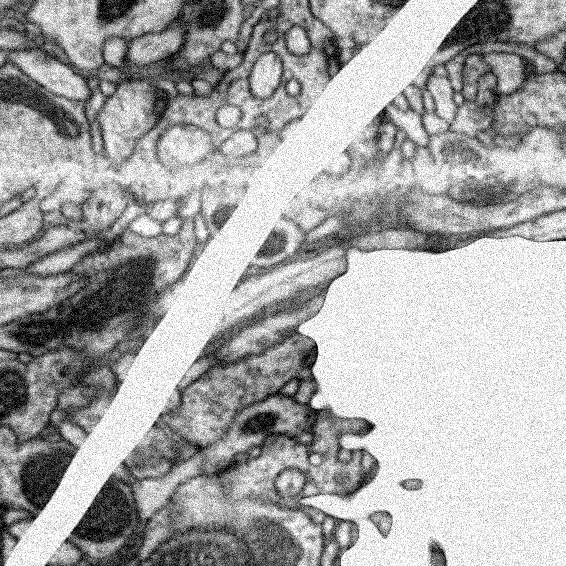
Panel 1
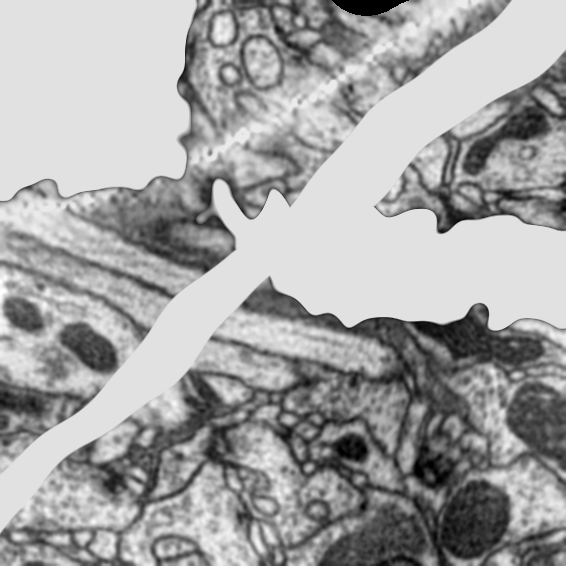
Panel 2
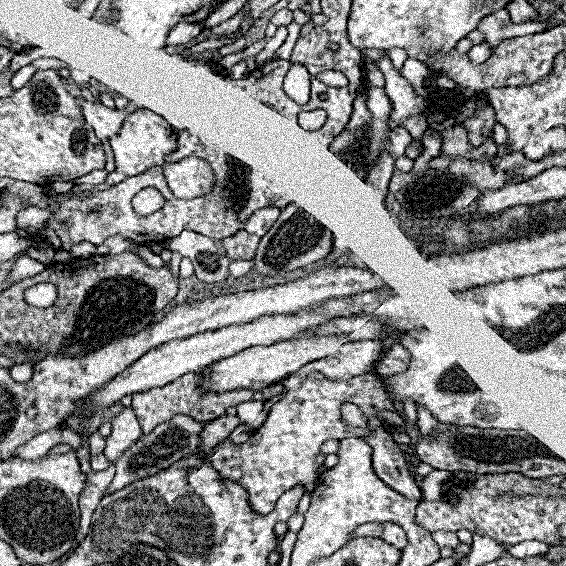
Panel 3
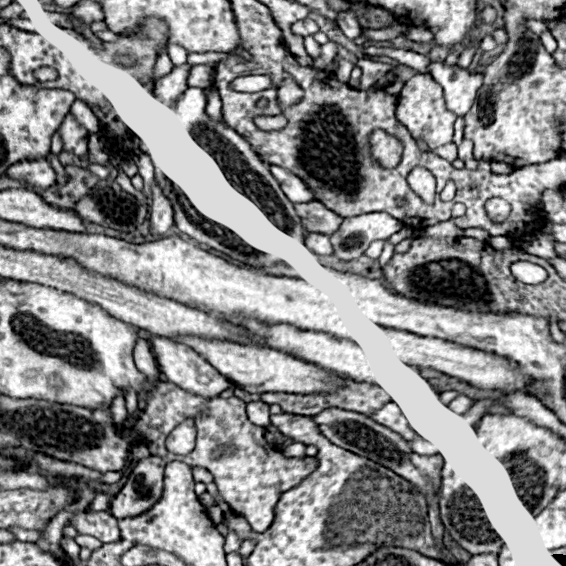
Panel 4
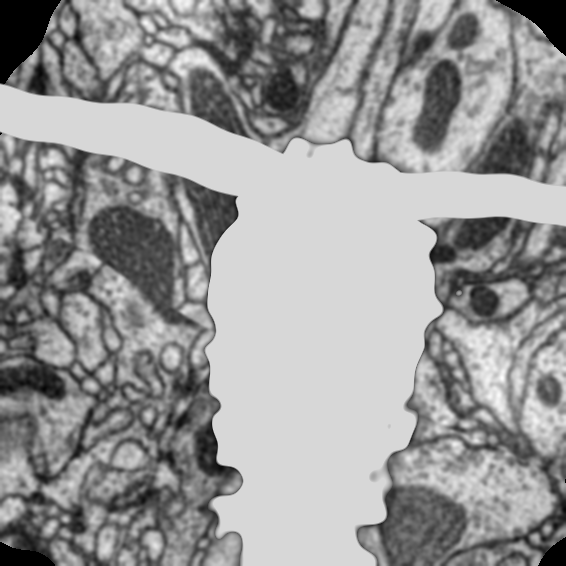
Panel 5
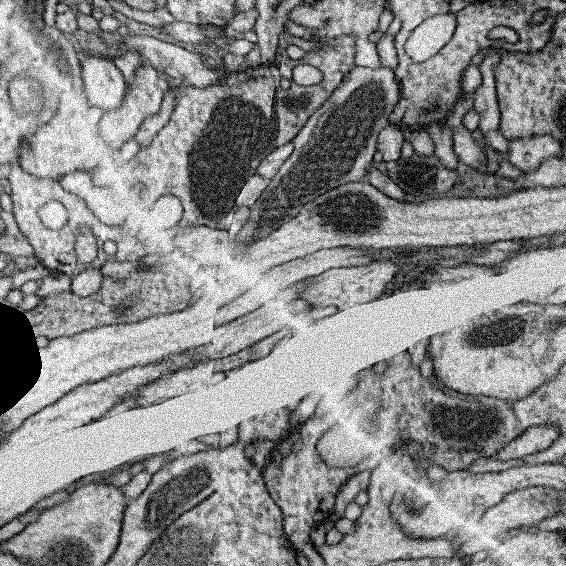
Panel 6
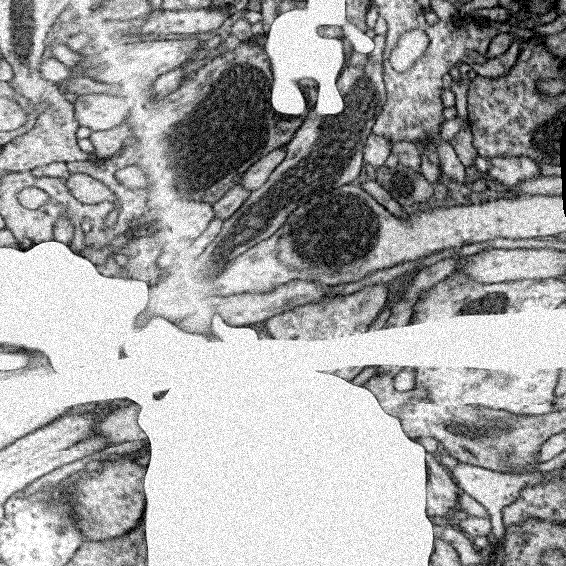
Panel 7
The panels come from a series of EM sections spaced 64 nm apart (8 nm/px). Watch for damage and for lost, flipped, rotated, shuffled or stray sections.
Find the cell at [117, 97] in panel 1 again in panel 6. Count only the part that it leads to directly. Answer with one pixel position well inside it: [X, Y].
[150, 87]

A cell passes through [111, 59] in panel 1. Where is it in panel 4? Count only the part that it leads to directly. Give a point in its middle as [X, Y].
[418, 34]

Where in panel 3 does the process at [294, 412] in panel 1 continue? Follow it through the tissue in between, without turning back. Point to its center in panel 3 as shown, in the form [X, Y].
[171, 442]

